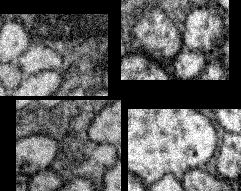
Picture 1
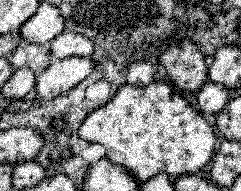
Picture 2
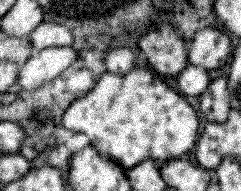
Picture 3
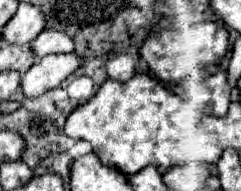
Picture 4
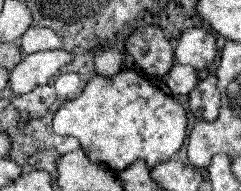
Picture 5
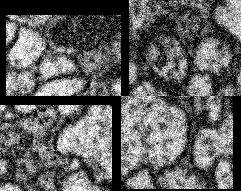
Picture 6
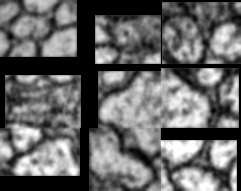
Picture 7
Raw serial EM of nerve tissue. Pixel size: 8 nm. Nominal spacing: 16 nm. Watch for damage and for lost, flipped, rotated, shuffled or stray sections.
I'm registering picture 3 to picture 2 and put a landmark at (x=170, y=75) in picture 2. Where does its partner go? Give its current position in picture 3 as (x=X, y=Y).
(x=150, y=60)

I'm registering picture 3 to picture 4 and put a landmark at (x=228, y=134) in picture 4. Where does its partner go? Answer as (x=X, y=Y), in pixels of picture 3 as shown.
(x=228, y=141)

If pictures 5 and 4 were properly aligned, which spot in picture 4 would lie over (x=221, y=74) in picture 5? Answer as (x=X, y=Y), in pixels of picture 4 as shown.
(x=232, y=69)

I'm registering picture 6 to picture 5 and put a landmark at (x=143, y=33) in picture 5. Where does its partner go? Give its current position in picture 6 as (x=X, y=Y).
(x=159, y=42)

